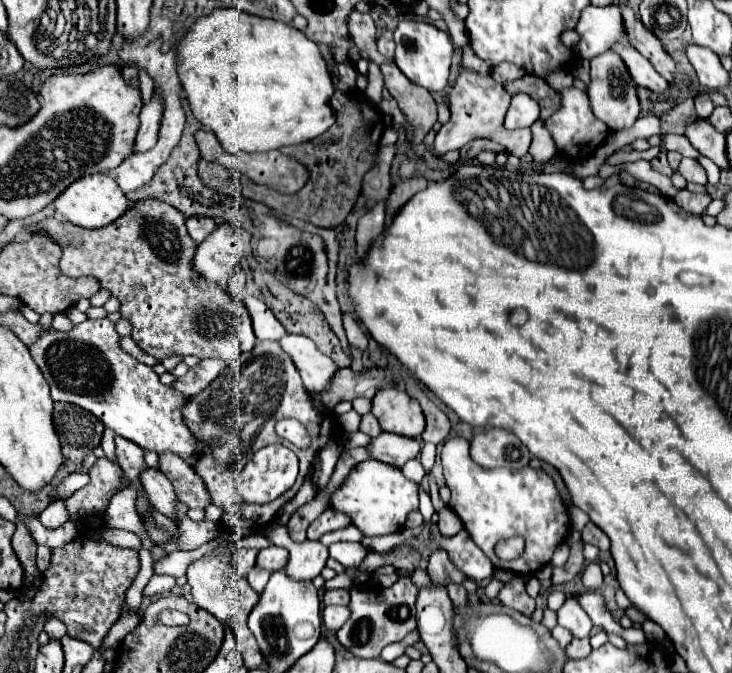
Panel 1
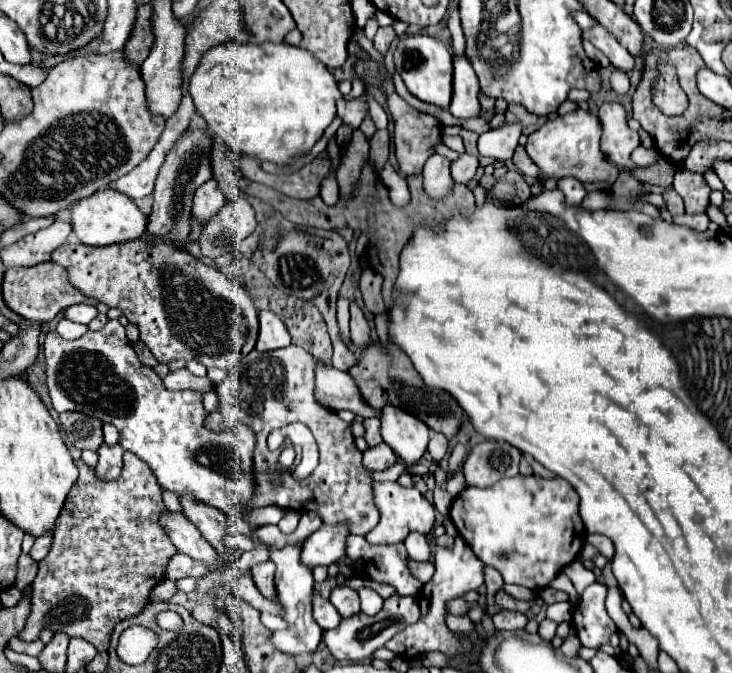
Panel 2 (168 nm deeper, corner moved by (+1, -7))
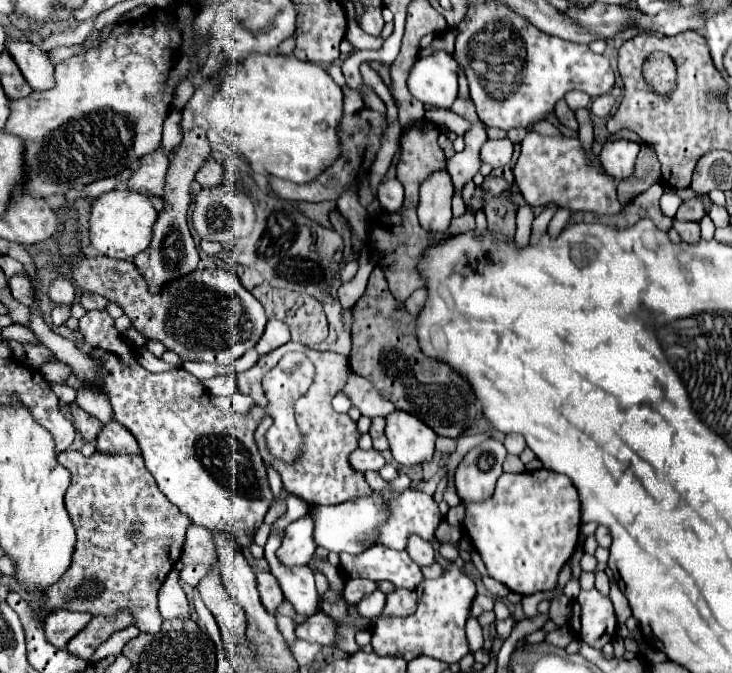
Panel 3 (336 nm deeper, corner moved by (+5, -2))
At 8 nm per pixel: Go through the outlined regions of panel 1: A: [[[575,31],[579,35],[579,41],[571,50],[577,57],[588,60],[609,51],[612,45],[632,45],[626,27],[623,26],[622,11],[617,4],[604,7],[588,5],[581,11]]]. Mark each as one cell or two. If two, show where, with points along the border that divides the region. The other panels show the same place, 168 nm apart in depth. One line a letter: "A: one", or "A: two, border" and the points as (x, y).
A: one

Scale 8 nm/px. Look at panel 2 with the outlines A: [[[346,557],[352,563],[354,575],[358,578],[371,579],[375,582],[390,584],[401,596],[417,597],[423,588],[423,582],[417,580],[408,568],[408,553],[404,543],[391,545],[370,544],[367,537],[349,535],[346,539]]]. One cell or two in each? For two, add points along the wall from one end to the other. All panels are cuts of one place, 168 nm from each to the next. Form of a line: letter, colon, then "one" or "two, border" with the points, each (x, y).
A: one

